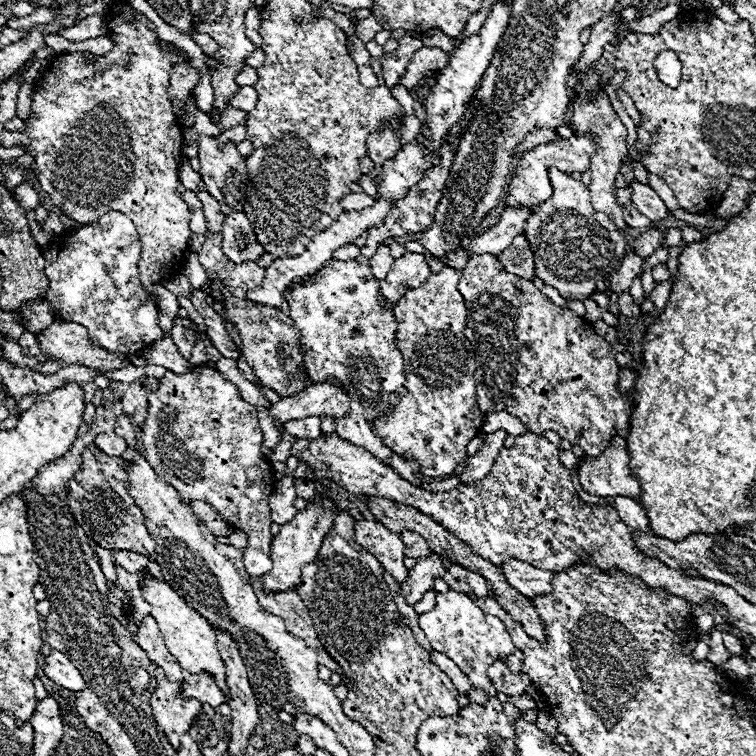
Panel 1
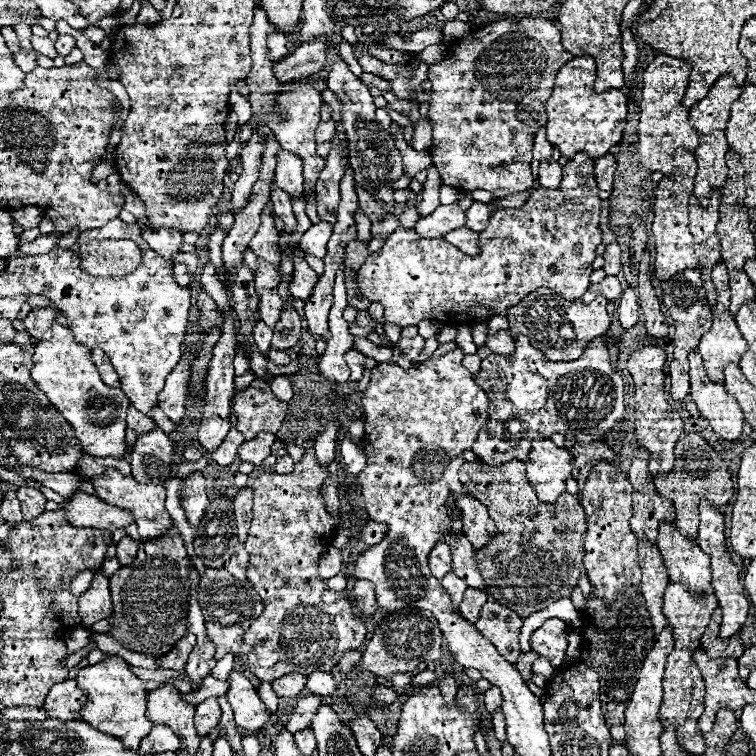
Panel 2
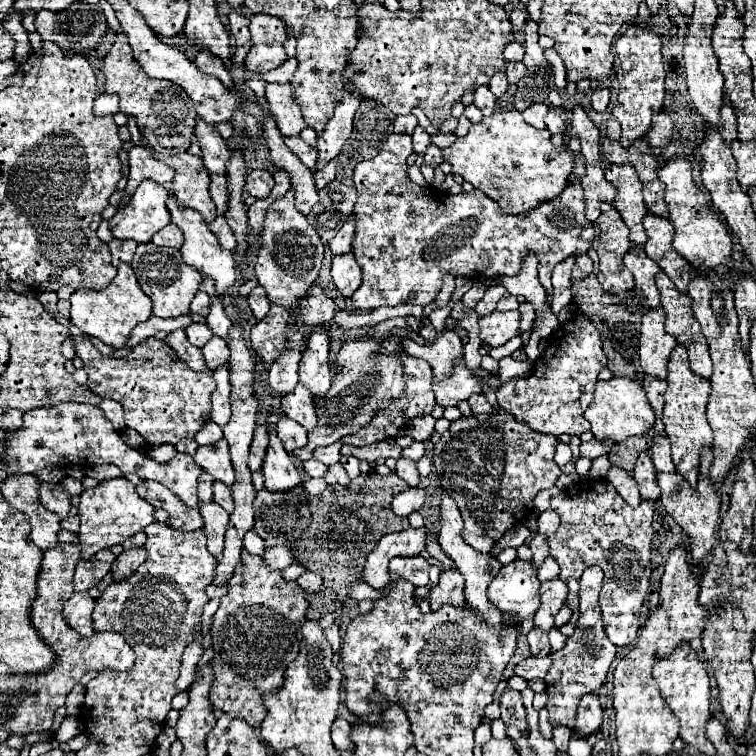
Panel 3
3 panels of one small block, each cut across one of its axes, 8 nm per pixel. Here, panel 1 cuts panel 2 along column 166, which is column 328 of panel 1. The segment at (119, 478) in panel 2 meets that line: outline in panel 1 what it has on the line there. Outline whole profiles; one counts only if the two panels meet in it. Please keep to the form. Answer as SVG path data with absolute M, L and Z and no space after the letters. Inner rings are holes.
M318 500L318 502L314 502L314 506L300 510L288 524L280 526L280 534L274 536L272 548L270 548L270 558L274 562L274 568L270 570L270 574L264 574L260 578L262 588L266 592L284 592L284 590L296 588L302 578L302 564L314 562L324 536L330 532L332 522L334 522L334 512L326 514L326 510L322 508L320 500Z

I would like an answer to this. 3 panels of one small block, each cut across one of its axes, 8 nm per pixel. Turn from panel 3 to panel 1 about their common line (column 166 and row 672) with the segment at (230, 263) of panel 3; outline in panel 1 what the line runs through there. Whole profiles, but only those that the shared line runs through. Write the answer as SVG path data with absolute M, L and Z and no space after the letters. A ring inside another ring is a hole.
M208 672L188 674L182 692L186 698L198 698L202 704L210 704L210 706L220 706L226 702L224 692L218 688L216 680Z

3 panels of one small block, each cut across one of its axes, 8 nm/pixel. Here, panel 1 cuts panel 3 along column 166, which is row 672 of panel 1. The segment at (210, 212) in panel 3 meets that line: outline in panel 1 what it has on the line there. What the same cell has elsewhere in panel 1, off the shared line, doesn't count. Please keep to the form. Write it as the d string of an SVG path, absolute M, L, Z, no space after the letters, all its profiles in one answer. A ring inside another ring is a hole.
M162 668L156 670L156 680L158 680L158 686L152 694L152 710L168 742L178 750L180 736L190 730L190 724L202 710L202 702L198 702L196 698L182 700L178 694L180 684L170 682L162 672Z

